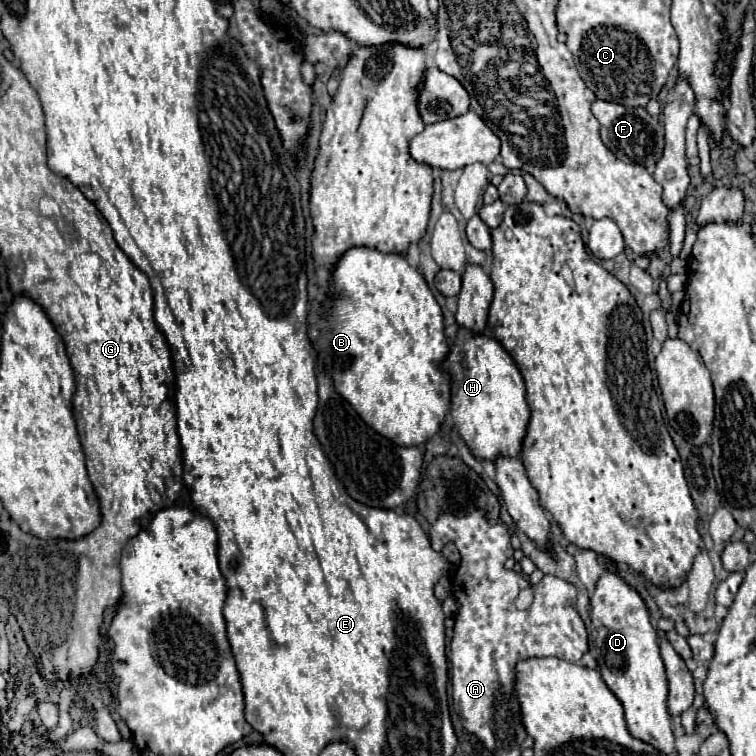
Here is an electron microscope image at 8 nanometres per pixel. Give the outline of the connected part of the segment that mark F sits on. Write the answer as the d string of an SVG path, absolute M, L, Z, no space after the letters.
M596 101L592 105L594 117L600 121L600 133L602 141L618 159L626 163L638 163L646 167L650 173L654 171L658 159L664 153L664 127L658 117L652 117L644 107L626 107L620 103L610 103L610 101Z

